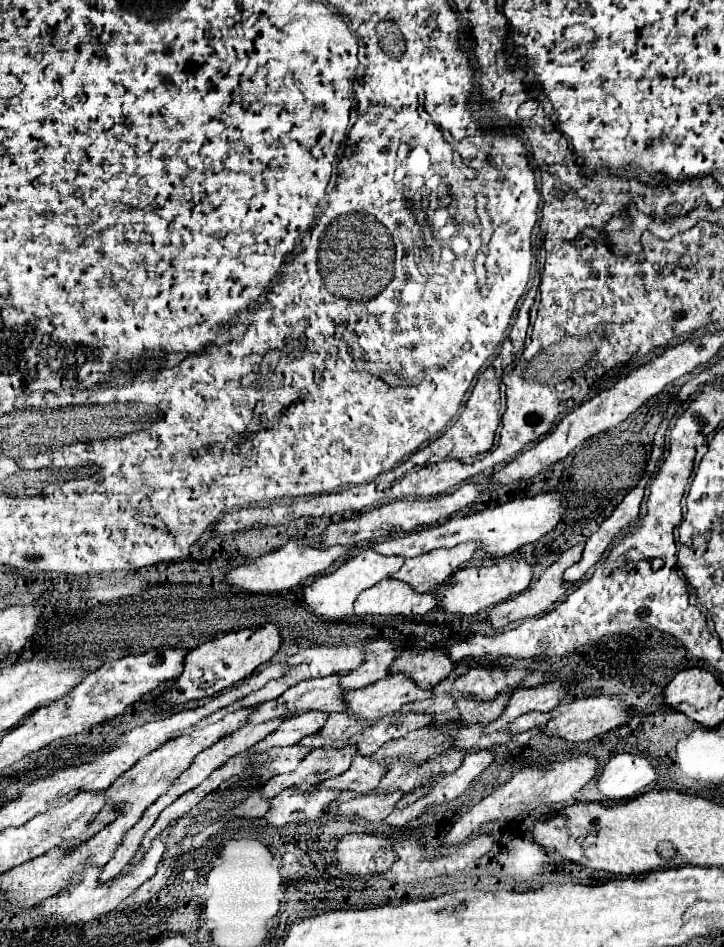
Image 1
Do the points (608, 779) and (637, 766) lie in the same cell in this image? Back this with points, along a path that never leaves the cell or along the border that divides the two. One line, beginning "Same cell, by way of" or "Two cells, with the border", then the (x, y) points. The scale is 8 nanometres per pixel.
Same cell, by way of (638, 767)

